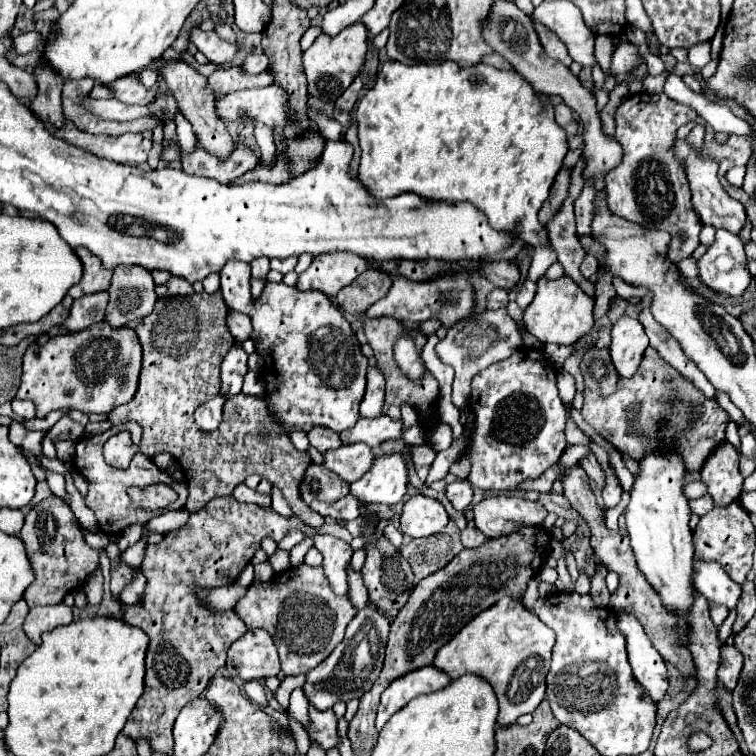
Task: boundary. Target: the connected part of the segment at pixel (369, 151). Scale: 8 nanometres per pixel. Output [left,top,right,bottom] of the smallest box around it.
[357,60,569,246]

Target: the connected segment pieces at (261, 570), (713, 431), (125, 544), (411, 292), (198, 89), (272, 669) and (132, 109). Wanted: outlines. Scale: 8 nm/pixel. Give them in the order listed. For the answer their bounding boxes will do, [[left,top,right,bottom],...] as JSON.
[[255,562,273,582],[583,348,731,472],[117,522,147,550],[365,272,473,328],[157,62,233,158],[227,630,281,680],[89,98,151,120]]

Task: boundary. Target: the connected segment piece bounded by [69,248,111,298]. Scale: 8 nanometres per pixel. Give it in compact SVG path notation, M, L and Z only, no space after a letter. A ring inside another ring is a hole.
M75 248L75 254L79 256L81 264L83 264L83 278L75 286L69 288L69 296L81 298L85 294L107 290L111 284L111 272L105 270L101 266L101 262L97 262L99 258L89 254L89 250L85 250L85 248Z

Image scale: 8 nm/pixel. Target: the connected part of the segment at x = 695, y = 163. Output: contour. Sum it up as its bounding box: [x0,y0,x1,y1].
[675,126,745,234]

